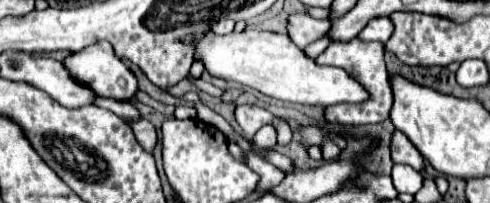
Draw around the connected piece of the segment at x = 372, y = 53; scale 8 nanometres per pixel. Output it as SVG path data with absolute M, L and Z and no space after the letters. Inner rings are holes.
M352 39L350 43L330 43L328 49L316 57L318 65L332 65L344 69L350 77L354 77L362 87L368 91L368 101L360 105L330 105L324 109L324 119L328 123L340 123L340 125L366 125L366 123L382 123L388 119L390 107L392 107L392 89L388 81L388 71L384 63L384 45L382 43L366 43L360 39Z

